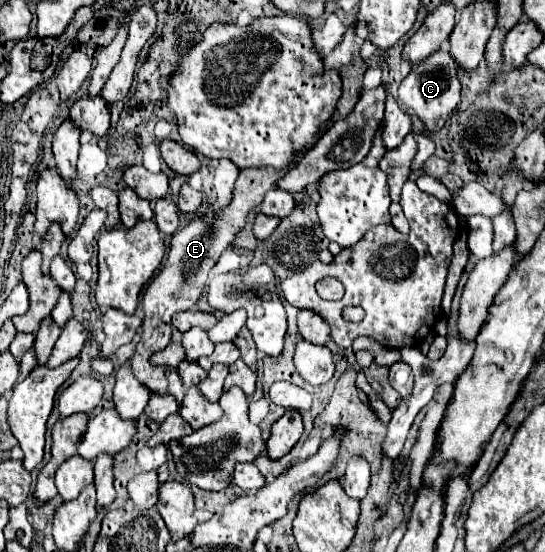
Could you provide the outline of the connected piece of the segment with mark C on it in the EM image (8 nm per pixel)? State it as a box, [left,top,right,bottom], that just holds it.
[398,49,460,131]

